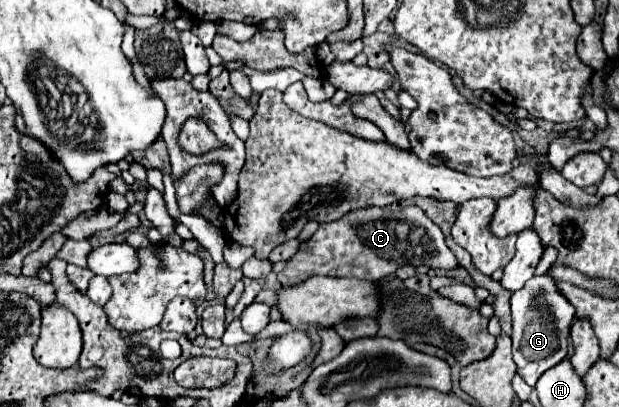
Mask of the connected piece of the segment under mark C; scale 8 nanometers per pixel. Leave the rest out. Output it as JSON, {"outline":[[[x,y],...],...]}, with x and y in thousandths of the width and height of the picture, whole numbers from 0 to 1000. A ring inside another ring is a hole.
{"outline":[[[586,509],[564,518],[544,543],[519,548],[506,582],[483,602],[483,617],[464,641],[464,656],[447,681],[454,700],[477,700],[506,676],[612,690],[635,676],[651,651],[735,661],[738,636],[719,602],[712,563],[683,523],[683,514],[651,509],[635,518],[619,509]]]}

